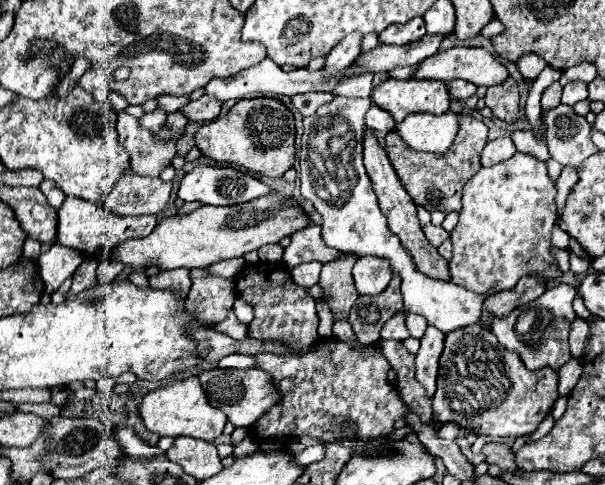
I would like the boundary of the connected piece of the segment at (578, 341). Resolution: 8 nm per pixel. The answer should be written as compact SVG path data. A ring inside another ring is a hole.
M576 317L570 329L570 351L574 357L580 355L586 339L588 339L588 323L582 317Z

